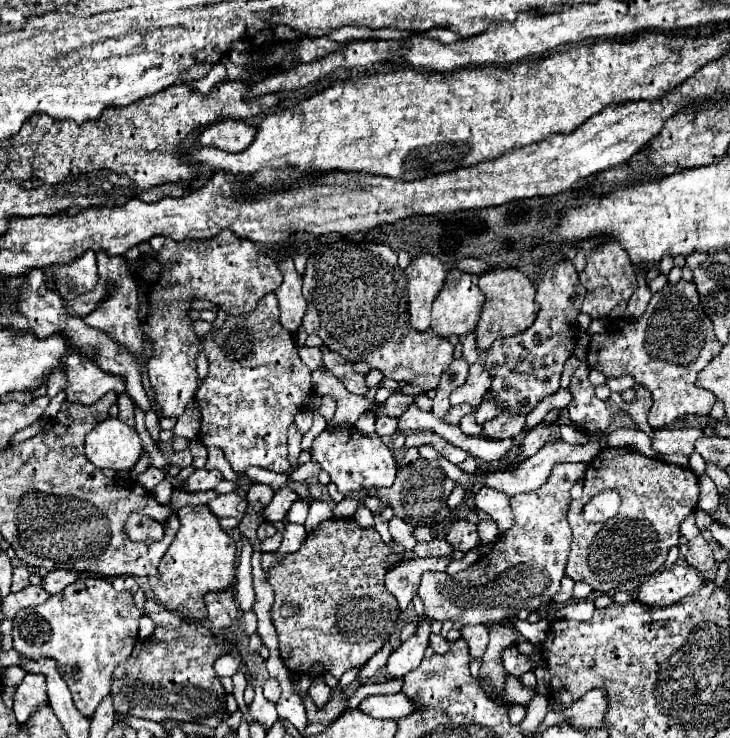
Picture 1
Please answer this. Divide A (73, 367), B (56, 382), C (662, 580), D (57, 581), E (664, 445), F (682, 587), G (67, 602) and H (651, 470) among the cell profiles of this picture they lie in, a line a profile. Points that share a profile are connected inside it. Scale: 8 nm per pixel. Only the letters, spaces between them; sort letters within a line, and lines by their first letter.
A
B
C F
D
E
G
H

